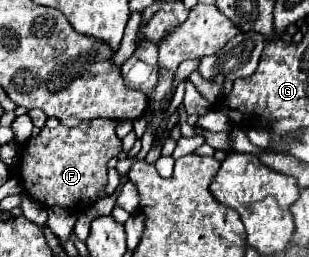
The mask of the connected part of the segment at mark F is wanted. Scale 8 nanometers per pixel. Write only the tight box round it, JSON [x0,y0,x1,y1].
[20,121,120,211]

